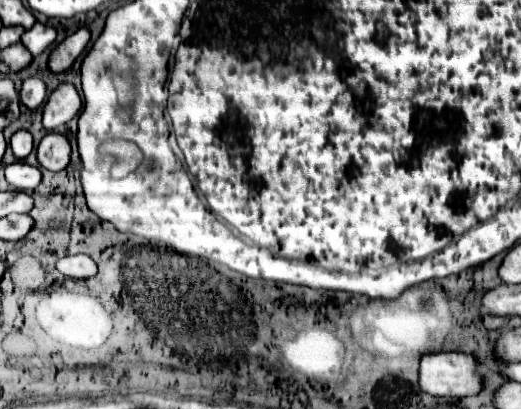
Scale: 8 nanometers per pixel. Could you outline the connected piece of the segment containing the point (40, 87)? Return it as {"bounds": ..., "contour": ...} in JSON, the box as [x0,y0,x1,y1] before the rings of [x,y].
{"bounds":[20,78,46,110],"contour":[[[28,78],[28,80],[24,80],[20,98],[22,98],[22,102],[30,110],[40,108],[44,104],[44,100],[46,100],[46,84],[40,78]]]}

